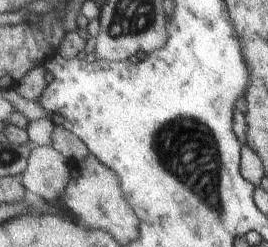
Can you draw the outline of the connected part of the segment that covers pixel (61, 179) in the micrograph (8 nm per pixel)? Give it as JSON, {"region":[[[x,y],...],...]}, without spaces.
{"region":[[[54,146],[35,147],[22,178],[23,184],[44,199],[57,202],[73,180],[71,163]]]}

